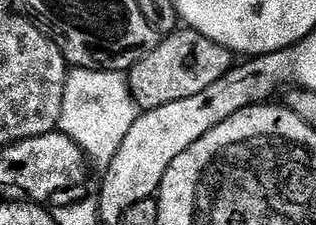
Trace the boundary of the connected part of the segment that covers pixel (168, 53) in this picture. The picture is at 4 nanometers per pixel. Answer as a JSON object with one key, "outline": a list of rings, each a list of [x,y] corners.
{"outline":[[[178,30],[166,35],[149,51],[144,53],[146,56],[129,74],[127,72],[128,90],[137,108],[141,110],[158,108],[167,102],[179,102],[179,98],[191,98],[191,94],[199,94],[199,90],[215,86],[215,82],[225,77],[235,64],[234,53],[229,49],[192,30]]]}

